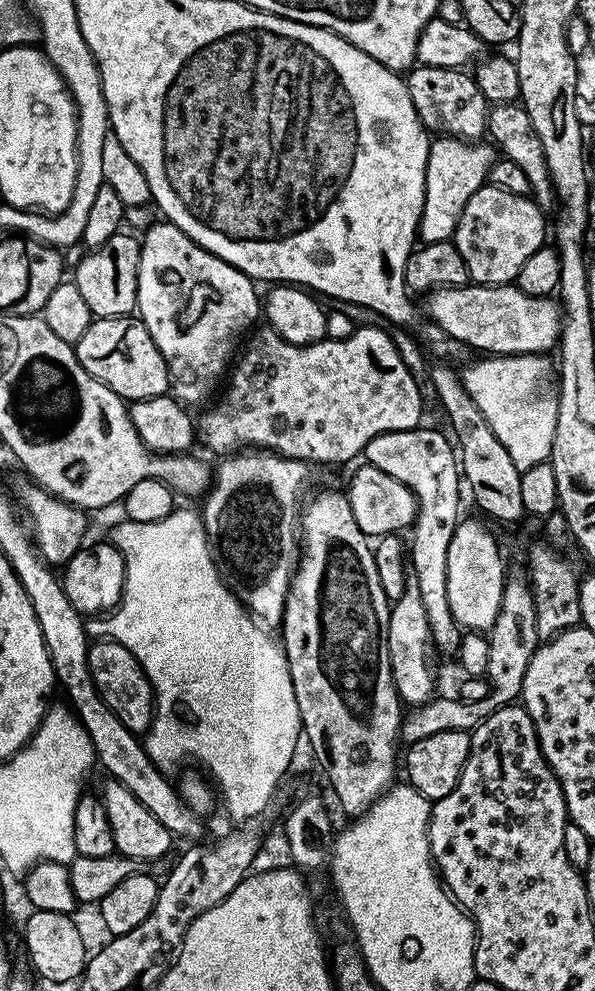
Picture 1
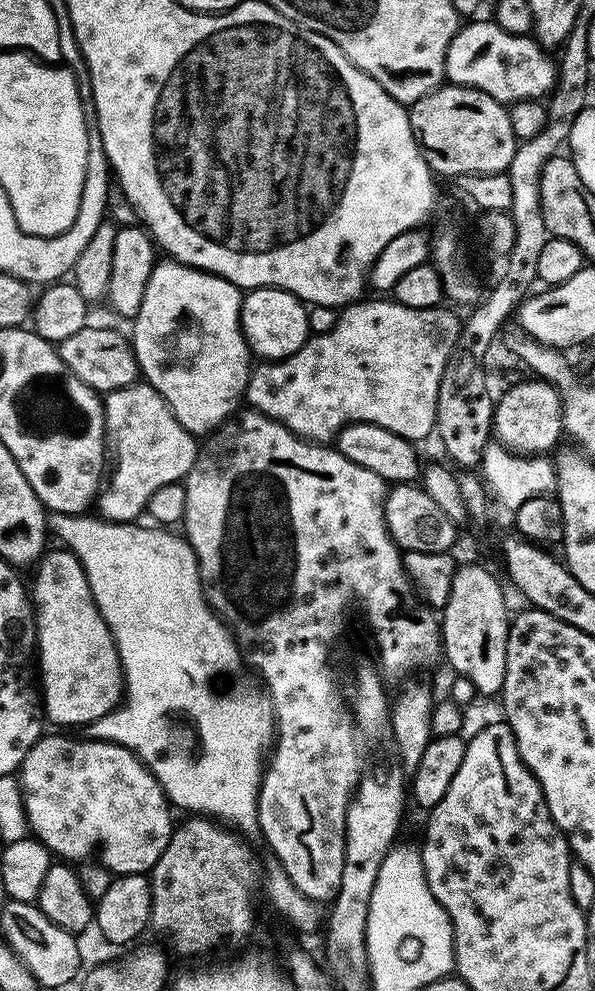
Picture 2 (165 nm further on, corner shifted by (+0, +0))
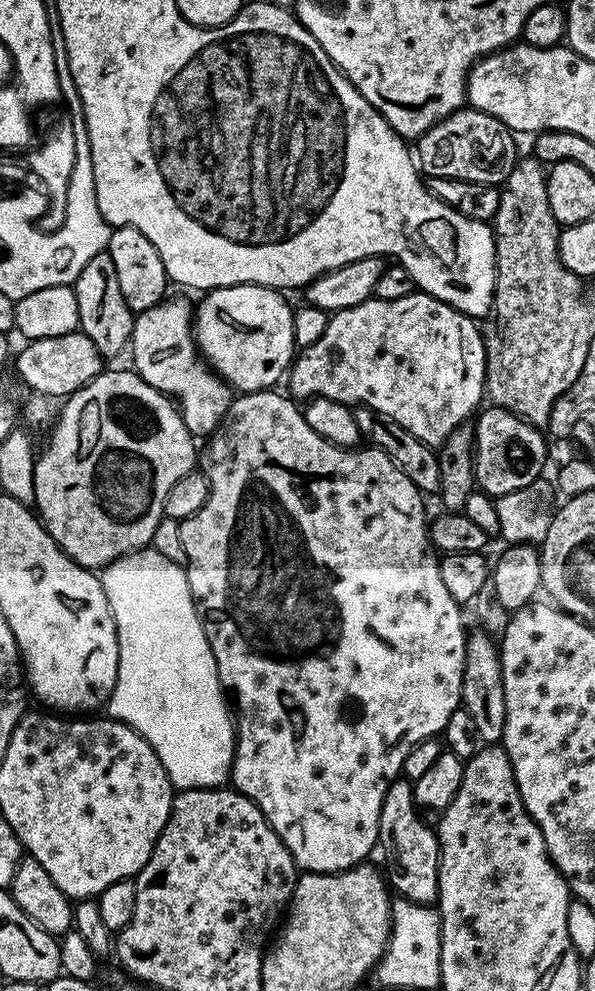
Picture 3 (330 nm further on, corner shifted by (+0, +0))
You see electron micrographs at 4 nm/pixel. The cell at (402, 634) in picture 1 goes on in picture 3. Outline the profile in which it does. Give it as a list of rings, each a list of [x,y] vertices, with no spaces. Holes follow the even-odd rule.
[[[397,778],[388,785],[386,798],[382,798],[380,815],[379,847],[384,847],[388,855],[386,880],[391,891],[397,897],[409,900],[421,906],[432,906],[437,903],[438,870],[440,869],[439,835],[423,820],[421,809],[416,806],[412,793],[413,785],[403,778]]]

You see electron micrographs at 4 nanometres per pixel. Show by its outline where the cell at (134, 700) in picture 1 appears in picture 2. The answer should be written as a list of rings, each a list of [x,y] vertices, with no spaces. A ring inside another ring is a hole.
[[[59,550],[60,552],[49,551],[47,555],[39,561],[36,572],[36,585],[31,585],[30,596],[34,601],[34,619],[36,621],[36,647],[38,649],[38,684],[42,689],[42,707],[44,715],[49,721],[52,720],[56,724],[92,724],[95,720],[111,717],[121,703],[122,697],[125,695],[124,686],[124,667],[120,664],[120,655],[116,649],[114,638],[110,634],[110,630],[106,626],[106,622],[102,618],[102,614],[98,610],[98,606],[92,597],[92,591],[88,585],[88,579],[84,573],[84,568],[80,564],[80,559],[73,552],[67,550]]]

